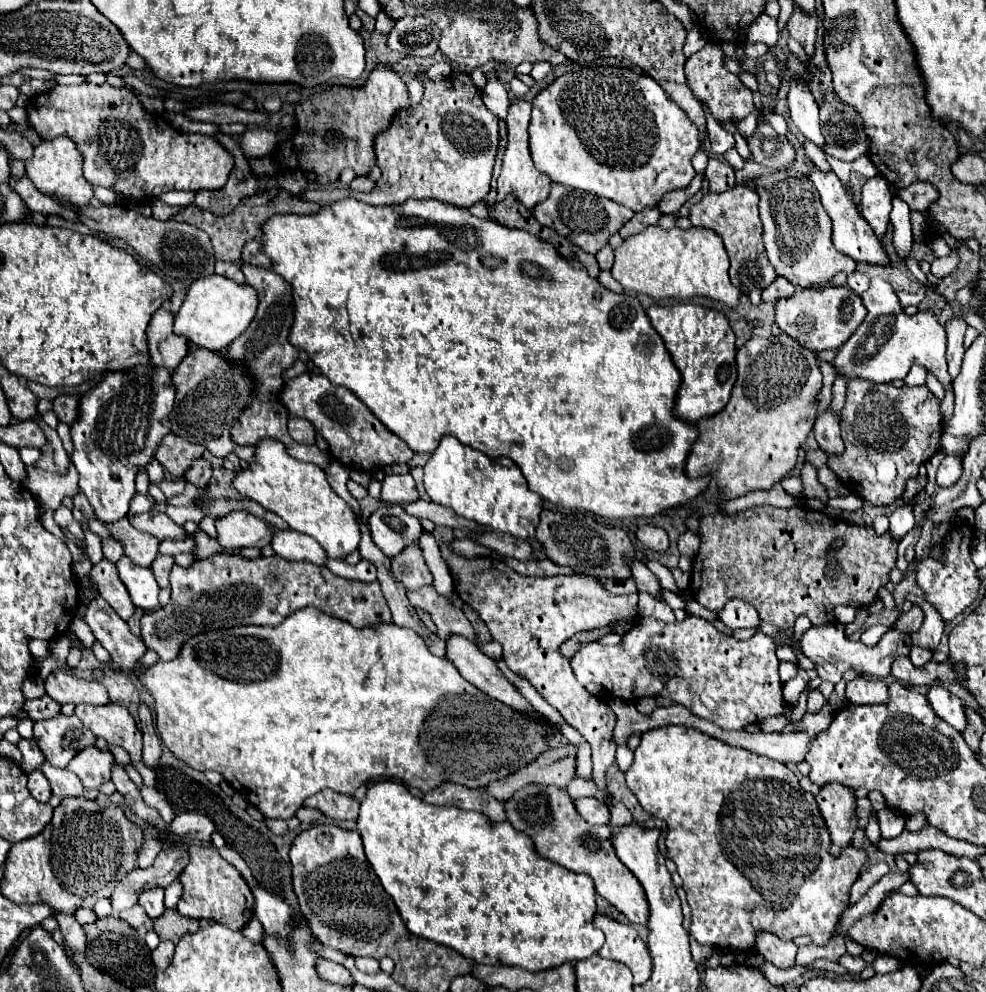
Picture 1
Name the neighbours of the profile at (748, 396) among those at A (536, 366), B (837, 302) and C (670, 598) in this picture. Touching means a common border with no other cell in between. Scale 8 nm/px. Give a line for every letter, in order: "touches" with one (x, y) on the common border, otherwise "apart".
A: touches (687, 458)
B: touches (799, 342)
C: apart

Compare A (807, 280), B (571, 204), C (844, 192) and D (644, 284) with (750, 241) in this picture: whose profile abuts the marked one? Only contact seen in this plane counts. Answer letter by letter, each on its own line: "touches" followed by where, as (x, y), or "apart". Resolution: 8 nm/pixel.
A: touches (762, 236)
B: apart
C: apart
D: touches (725, 251)

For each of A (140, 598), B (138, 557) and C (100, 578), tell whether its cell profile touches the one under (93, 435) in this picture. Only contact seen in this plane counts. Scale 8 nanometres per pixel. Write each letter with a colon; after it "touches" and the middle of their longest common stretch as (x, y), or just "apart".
A: apart
B: touches (114, 521)
C: apart

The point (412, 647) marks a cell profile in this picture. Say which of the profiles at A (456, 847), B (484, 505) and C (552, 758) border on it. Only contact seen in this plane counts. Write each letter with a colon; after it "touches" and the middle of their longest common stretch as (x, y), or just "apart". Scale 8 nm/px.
A: touches (390, 778)
B: apart
C: touches (517, 770)

